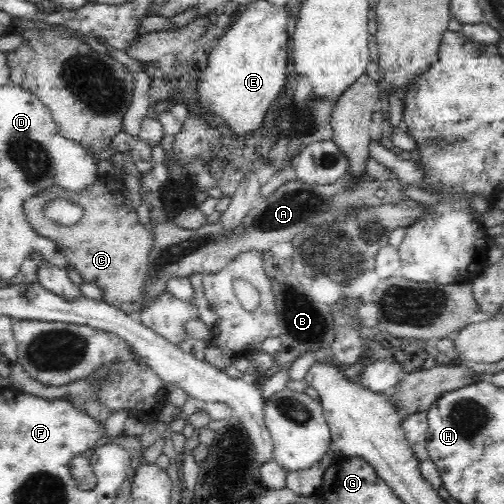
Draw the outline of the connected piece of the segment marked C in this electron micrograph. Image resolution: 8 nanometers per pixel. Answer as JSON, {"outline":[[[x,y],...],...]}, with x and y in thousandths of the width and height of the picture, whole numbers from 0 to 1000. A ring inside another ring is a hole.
{"outline":[[[210,357],[175,369],[163,381],[121,377],[115,369],[75,379],[48,399],[46,415],[52,440],[83,472],[111,482],[131,510],[135,528],[151,534],[171,562],[202,573],[208,599],[254,625],[282,611],[282,567],[294,536],[294,506],[304,486],[306,468],[290,448],[274,444],[270,425],[258,425],[246,409],[234,377],[210,377]],[[99,395],[139,395],[163,407],[165,431],[139,448],[111,444],[87,427],[85,413]],[[274,605],[274,611],[272,611]]]}

